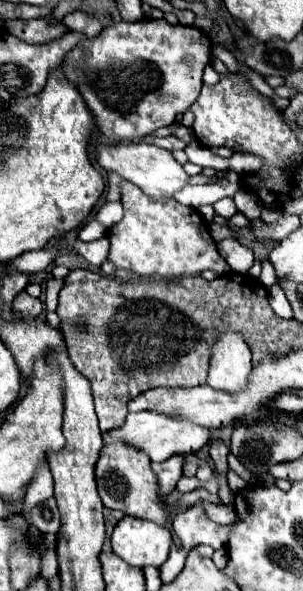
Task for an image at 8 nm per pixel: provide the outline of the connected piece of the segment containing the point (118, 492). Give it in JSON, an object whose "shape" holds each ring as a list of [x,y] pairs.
{"shape":[[[119,441],[107,443],[101,449],[101,457],[95,465],[95,477],[97,477],[97,489],[99,497],[105,507],[119,509],[127,515],[135,515],[139,519],[149,519],[161,527],[169,521],[169,511],[159,497],[159,483],[151,469],[151,461],[143,451],[137,451],[129,445],[123,445]]]}

